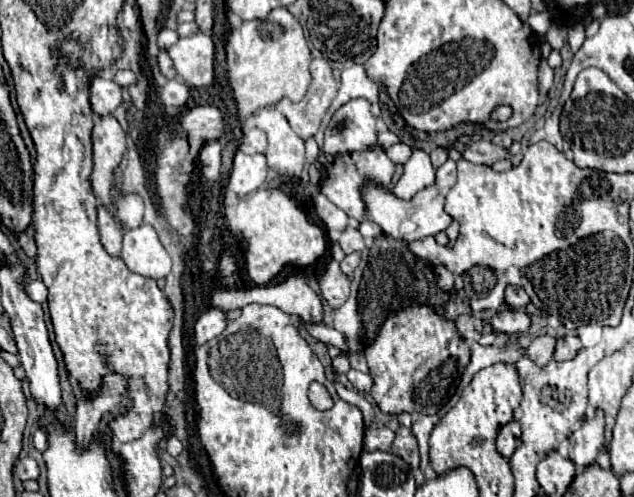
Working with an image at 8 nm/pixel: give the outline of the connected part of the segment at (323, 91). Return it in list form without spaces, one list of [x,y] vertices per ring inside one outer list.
[[[313,58],[311,62],[311,84],[303,100],[291,102],[283,98],[275,108],[287,118],[289,126],[307,140],[319,130],[321,118],[327,112],[331,100],[337,94],[337,84],[331,74],[331,66],[325,58]]]

